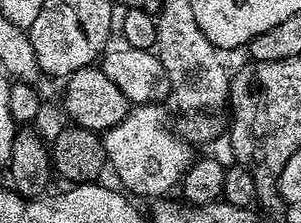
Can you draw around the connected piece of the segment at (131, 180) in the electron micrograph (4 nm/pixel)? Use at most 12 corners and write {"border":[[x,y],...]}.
{"border":[[160,104],[103,133],[120,188],[156,199],[195,160]]}

